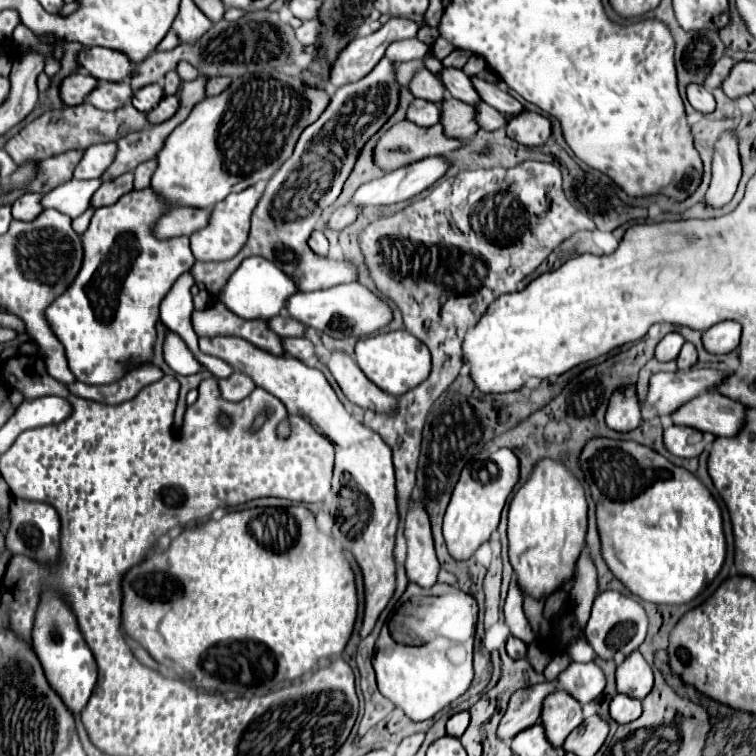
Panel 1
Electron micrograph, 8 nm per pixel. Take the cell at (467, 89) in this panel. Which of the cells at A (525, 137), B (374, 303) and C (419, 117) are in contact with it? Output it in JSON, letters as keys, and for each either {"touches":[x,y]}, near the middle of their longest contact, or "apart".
{"A":"apart","B":"apart","C":"apart"}

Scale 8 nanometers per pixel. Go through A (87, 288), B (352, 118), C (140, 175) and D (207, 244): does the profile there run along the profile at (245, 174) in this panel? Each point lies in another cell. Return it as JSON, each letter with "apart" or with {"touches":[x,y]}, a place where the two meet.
{"A":{"touches":[157,198]},"B":{"touches":[299,137]},"C":{"touches":[153,171]},"D":{"touches":[234,192]}}

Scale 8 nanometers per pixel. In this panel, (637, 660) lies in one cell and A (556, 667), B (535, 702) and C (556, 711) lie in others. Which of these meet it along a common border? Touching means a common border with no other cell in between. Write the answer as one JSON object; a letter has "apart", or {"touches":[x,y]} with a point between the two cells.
{"A":"apart","B":"apart","C":"apart"}

